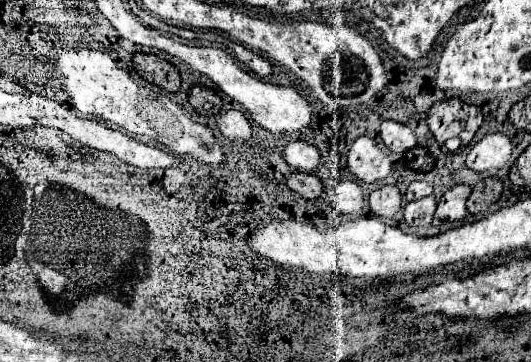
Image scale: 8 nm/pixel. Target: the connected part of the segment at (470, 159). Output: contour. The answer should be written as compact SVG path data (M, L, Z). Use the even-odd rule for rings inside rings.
M487 134L469 150L465 166L475 172L497 170L509 160L511 150L513 144L505 134Z

